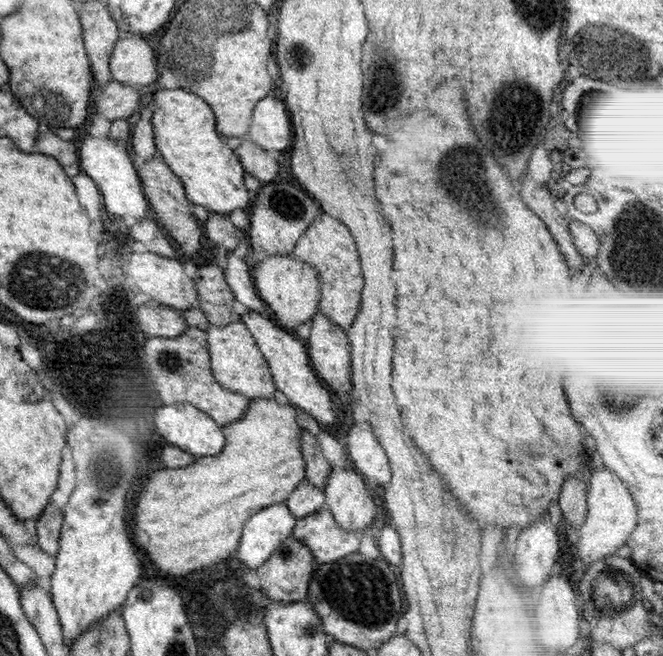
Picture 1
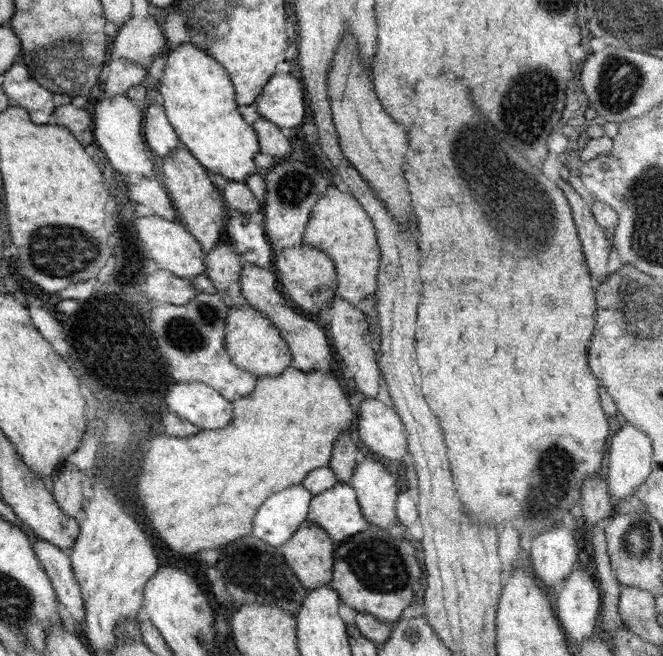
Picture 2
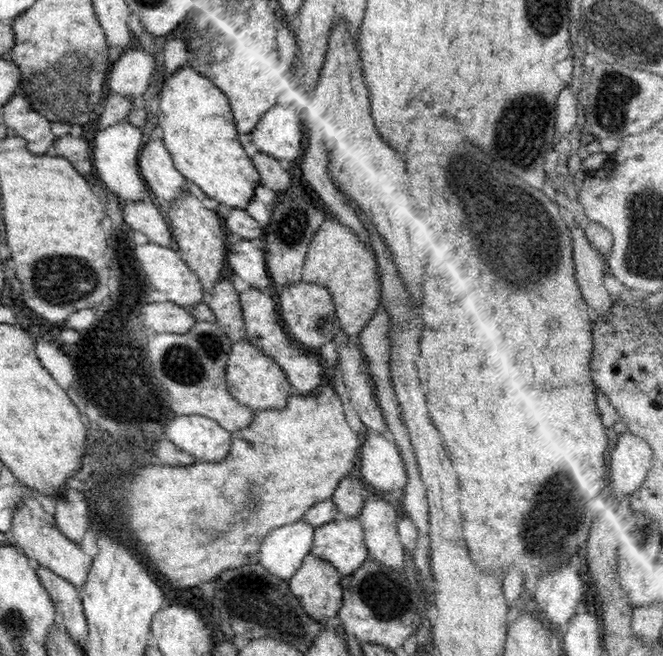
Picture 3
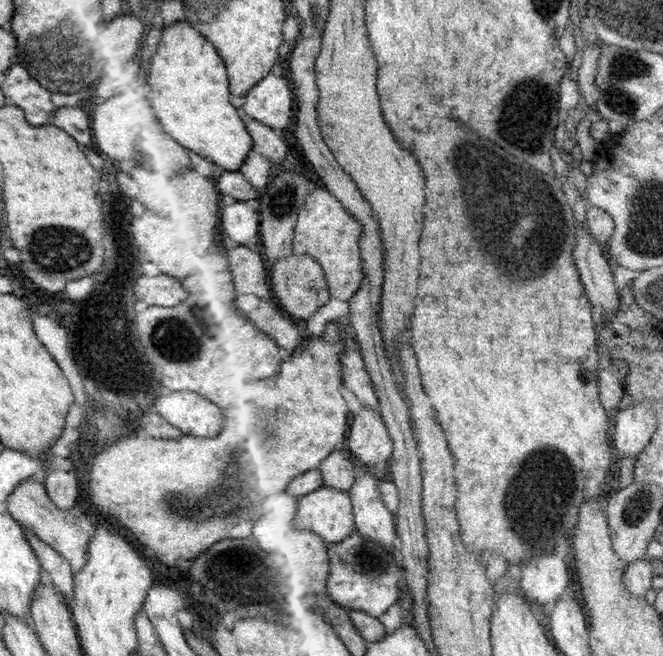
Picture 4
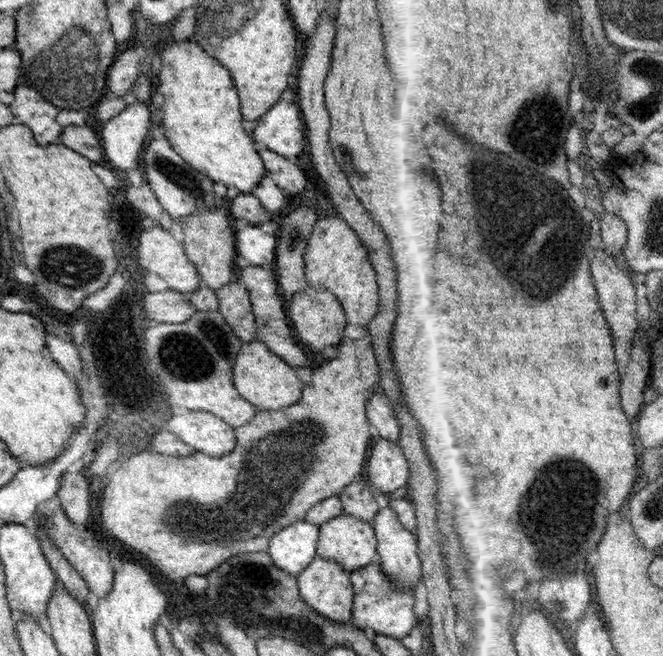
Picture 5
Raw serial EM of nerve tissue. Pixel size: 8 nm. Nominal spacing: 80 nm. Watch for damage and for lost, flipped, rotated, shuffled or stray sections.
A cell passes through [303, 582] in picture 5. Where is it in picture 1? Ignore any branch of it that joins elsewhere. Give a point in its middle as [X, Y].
[285, 578]

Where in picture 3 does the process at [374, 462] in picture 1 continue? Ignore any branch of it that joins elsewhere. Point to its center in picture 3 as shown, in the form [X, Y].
[383, 466]

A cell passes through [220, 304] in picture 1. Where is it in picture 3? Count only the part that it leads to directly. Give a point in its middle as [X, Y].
[225, 301]

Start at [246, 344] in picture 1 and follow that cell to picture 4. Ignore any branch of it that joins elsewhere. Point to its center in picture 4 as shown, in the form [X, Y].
[247, 355]

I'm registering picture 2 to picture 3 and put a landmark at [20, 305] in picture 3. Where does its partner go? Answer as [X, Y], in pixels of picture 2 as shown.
[16, 272]

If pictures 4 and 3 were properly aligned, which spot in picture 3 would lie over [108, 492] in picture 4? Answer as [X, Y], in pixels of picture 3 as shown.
[113, 519]

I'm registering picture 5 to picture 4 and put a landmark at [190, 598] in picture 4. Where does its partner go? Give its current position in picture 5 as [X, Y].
[213, 615]

